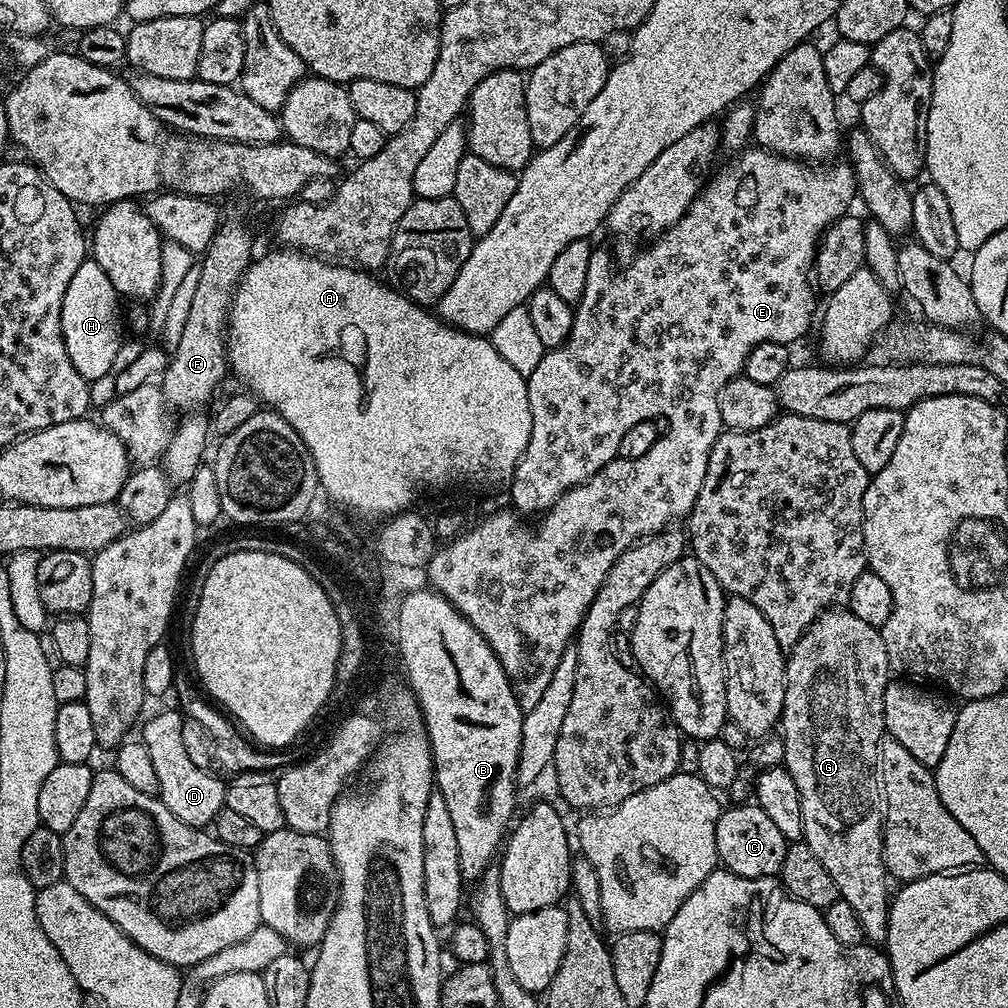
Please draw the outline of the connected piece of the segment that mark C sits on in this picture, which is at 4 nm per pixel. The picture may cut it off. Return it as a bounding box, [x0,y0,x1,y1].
[716,802,789,878]

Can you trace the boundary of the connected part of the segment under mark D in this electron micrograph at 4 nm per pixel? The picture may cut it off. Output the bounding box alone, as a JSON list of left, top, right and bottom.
[142,712,225,829]

